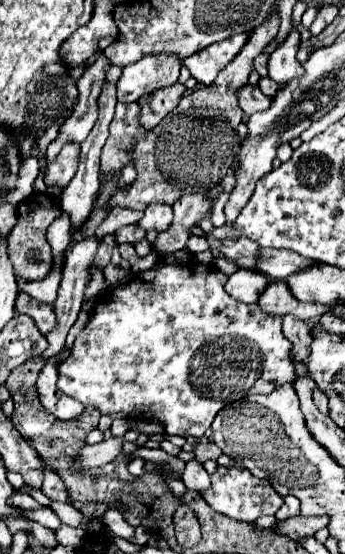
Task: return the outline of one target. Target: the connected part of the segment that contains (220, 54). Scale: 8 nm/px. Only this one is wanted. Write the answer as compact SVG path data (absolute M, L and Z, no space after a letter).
M242 33L242 35L230 37L228 41L220 41L216 45L210 45L208 49L184 59L184 67L190 71L190 75L198 83L212 85L216 75L240 53L240 49L244 47L246 41L248 41L248 35Z

